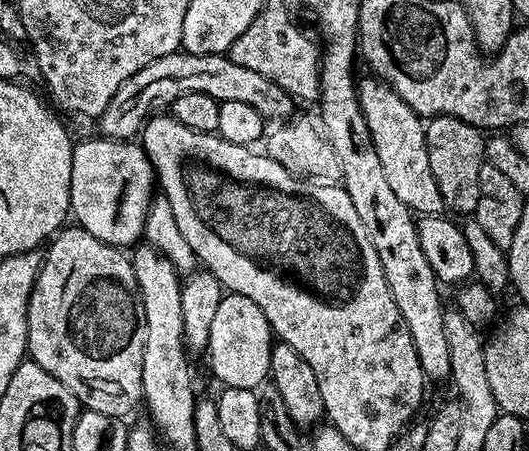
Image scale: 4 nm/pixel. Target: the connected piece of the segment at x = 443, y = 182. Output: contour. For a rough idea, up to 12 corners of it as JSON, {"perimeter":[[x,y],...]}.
{"perimeter":[[445,114],[427,119],[430,169],[445,207],[475,215],[485,135]]}

